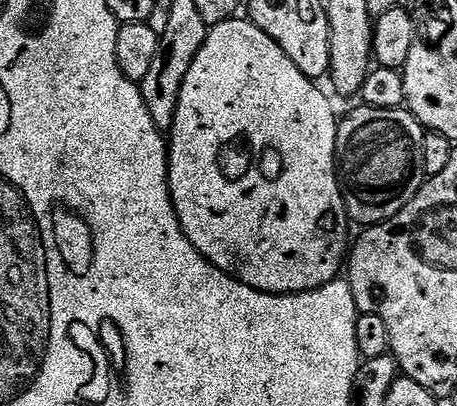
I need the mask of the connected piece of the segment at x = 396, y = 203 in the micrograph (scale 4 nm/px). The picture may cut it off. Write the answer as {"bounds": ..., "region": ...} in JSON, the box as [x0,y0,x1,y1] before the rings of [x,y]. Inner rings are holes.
{"bounds":[336,103,426,227],"region":[[[365,103],[360,107],[345,117],[343,114],[339,122],[336,168],[349,218],[367,227],[398,215],[418,195],[426,180],[422,163],[422,139],[426,130],[407,108],[376,109]]]}

